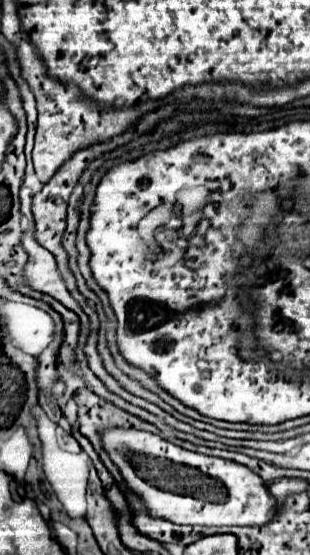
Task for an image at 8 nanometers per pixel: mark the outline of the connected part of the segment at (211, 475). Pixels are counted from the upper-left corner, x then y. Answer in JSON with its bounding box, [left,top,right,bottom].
[101,429,279,527]

